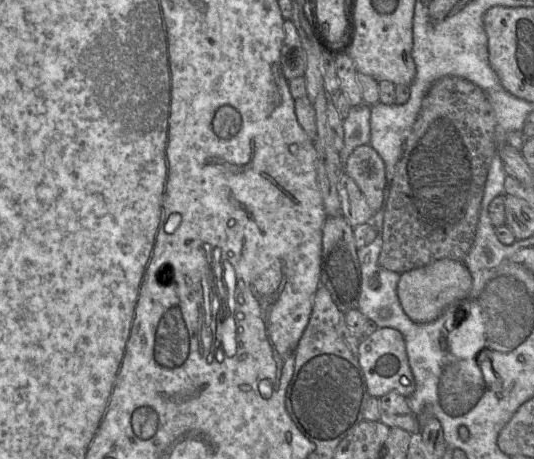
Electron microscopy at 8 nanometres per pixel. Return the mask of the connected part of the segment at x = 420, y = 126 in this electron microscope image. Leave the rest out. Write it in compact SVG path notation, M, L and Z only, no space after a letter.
M444 76L431 85L406 138L393 178L387 184L379 232L383 240L380 267L402 274L445 258L464 262L475 238L485 182L496 153L496 124L487 94L474 83Z

